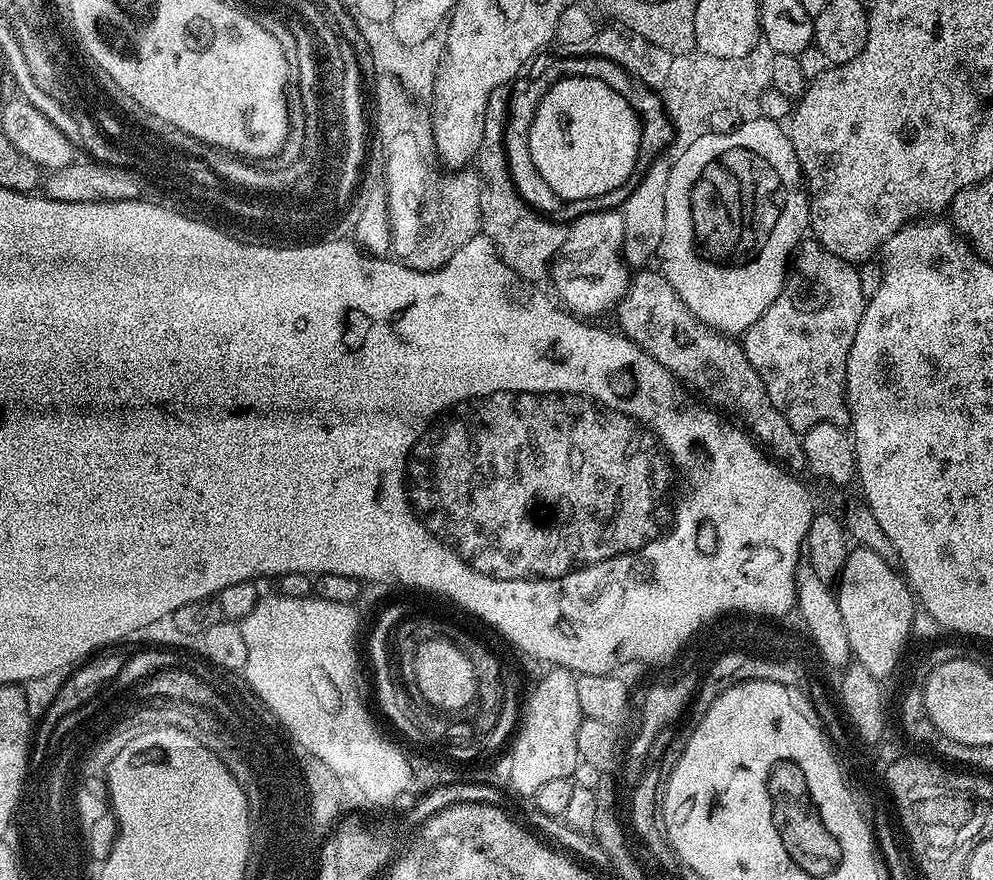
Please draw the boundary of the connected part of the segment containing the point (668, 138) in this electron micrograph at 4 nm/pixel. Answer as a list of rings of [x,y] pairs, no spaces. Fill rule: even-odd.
[[[565,55],[564,60],[556,60],[553,64],[544,64],[534,67],[527,73],[530,82],[538,80],[538,78],[546,78],[549,82],[555,82],[565,76],[585,76],[586,78],[598,78],[602,82],[606,82],[606,86],[610,86],[610,90],[618,90],[618,94],[626,94],[626,102],[630,102],[630,106],[636,115],[640,117],[640,159],[639,163],[644,166],[651,166],[664,151],[667,150],[668,144],[673,143],[674,133],[672,131],[672,120],[668,117],[668,111],[664,109],[662,98],[650,86],[646,86],[635,76],[630,75],[622,66],[618,66],[618,62],[610,62],[610,58],[602,58],[601,56],[571,56]],[[614,74],[616,76],[616,84],[610,80]]]

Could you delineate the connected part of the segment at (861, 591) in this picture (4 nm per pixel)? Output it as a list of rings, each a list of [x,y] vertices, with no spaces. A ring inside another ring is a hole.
[[[853,547],[848,553],[844,568],[838,577],[838,585],[835,589],[838,610],[842,610],[842,622],[846,622],[846,638],[850,638],[850,650],[855,663],[866,666],[870,674],[878,678],[885,678],[896,668],[900,655],[904,652],[904,643],[912,632],[912,615],[918,612],[914,603],[912,589],[908,581],[893,565],[887,564],[882,557],[874,554],[869,548]]]

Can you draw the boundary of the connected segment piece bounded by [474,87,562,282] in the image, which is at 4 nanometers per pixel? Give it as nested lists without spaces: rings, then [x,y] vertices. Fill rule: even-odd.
[[[507,87],[497,89],[497,95],[493,101],[487,104],[486,114],[480,119],[481,137],[478,142],[478,150],[474,157],[474,166],[481,176],[481,231],[496,244],[496,250],[500,257],[511,266],[516,273],[524,280],[540,282],[540,279],[547,277],[550,272],[550,265],[555,260],[562,243],[562,226],[555,220],[545,217],[543,213],[534,211],[514,187],[509,176],[509,167],[506,166],[506,156],[504,148],[504,128],[505,118],[508,115],[508,94]]]

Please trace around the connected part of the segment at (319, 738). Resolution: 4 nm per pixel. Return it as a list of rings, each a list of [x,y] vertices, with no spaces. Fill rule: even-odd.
[[[279,594],[265,595],[258,602],[258,606],[250,610],[248,617],[239,621],[242,638],[246,638],[246,656],[250,656],[243,670],[250,670],[250,677],[258,676],[258,686],[262,686],[262,692],[264,692],[262,699],[266,699],[268,704],[274,704],[275,711],[279,712],[287,728],[291,732],[296,732],[296,740],[300,740],[300,744],[308,744],[308,748],[312,748],[316,756],[324,756],[324,760],[328,760],[328,764],[332,764],[332,768],[336,768],[340,776],[348,776],[348,780],[352,780],[352,784],[356,784],[356,788],[360,788],[364,796],[372,796],[372,800],[392,800],[392,796],[396,796],[396,792],[404,792],[404,784],[408,784],[408,768],[404,768],[406,752],[398,745],[391,744],[380,733],[379,726],[372,721],[371,710],[364,705],[364,700],[360,697],[360,660],[355,652],[356,635],[360,632],[360,616],[355,610],[356,608],[351,604],[319,600],[312,594],[300,598],[284,597]]]

